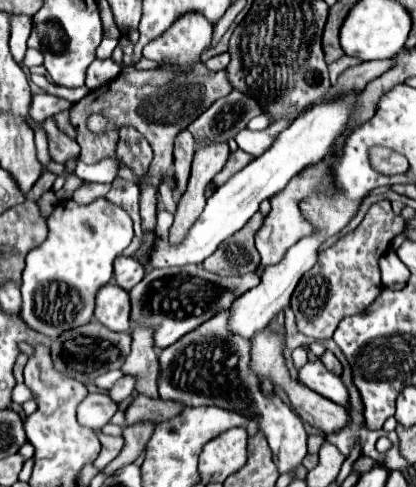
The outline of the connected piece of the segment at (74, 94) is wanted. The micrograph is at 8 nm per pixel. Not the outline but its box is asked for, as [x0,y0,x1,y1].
[54,86,90,102]

